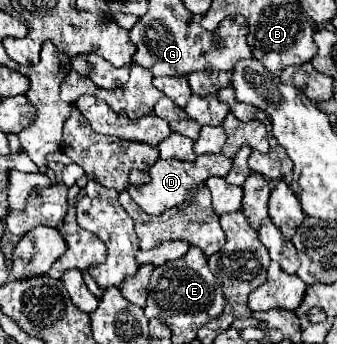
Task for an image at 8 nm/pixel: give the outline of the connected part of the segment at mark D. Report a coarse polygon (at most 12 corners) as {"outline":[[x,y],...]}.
{"outline":[[224,154],[158,160],[150,182],[128,186],[148,214],[192,202],[210,176],[226,176]]}

